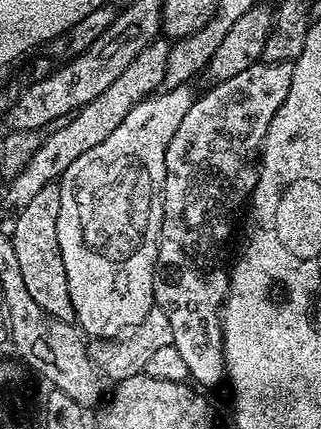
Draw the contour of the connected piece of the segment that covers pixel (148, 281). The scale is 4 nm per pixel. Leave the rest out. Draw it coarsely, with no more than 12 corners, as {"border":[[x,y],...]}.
{"border":[[189,85],[62,173],[56,240],[91,339],[154,305],[156,192]]}

